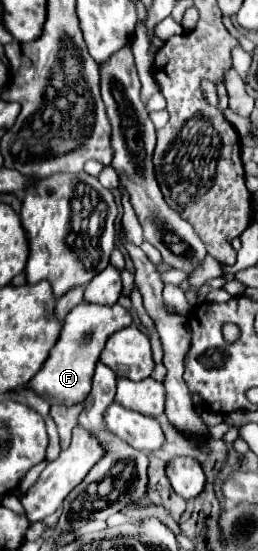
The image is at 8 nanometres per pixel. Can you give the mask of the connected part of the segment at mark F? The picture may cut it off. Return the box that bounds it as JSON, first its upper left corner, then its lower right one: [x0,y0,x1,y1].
[30,302,132,404]

